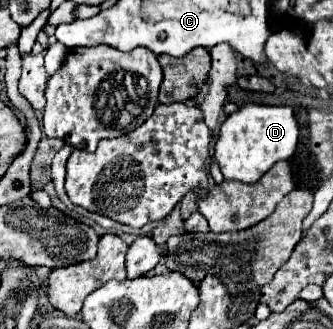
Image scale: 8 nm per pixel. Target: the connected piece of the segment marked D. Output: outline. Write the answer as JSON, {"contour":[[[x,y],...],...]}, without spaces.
{"contour":[[[245,104],[237,112],[229,114],[227,120],[221,124],[213,160],[219,164],[225,180],[253,184],[275,162],[289,160],[297,148],[297,140],[299,140],[299,126],[289,106]]]}

